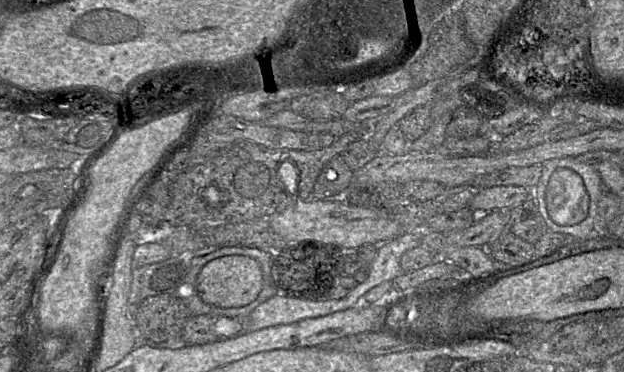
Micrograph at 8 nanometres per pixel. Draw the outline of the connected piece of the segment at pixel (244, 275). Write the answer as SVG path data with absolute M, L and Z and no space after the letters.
M225 255L206 263L196 278L195 289L208 304L223 308L245 306L254 301L263 288L263 275L259 263L250 256Z

